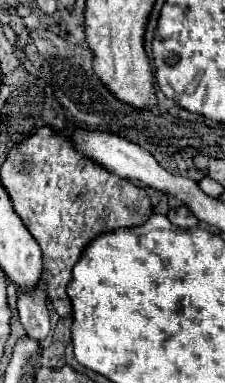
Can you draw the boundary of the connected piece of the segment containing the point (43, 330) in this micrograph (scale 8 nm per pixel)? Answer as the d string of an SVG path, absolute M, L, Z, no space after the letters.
M40 288L34 292L18 292L18 312L26 336L42 342L50 332L46 294Z

